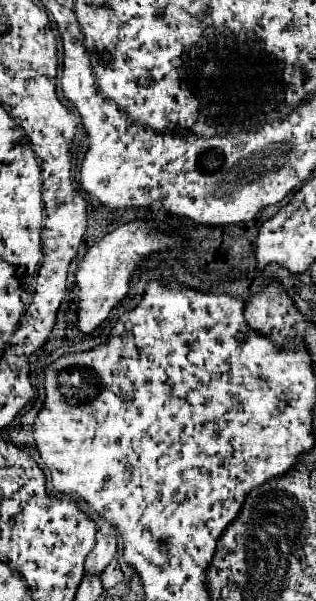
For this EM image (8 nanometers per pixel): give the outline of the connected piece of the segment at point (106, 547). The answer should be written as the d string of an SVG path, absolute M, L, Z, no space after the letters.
M115 536L99 538L95 548L89 552L89 556L85 560L85 572L87 574L101 574L105 570L105 566L109 566L109 562L113 560L115 552L117 552L117 538Z

